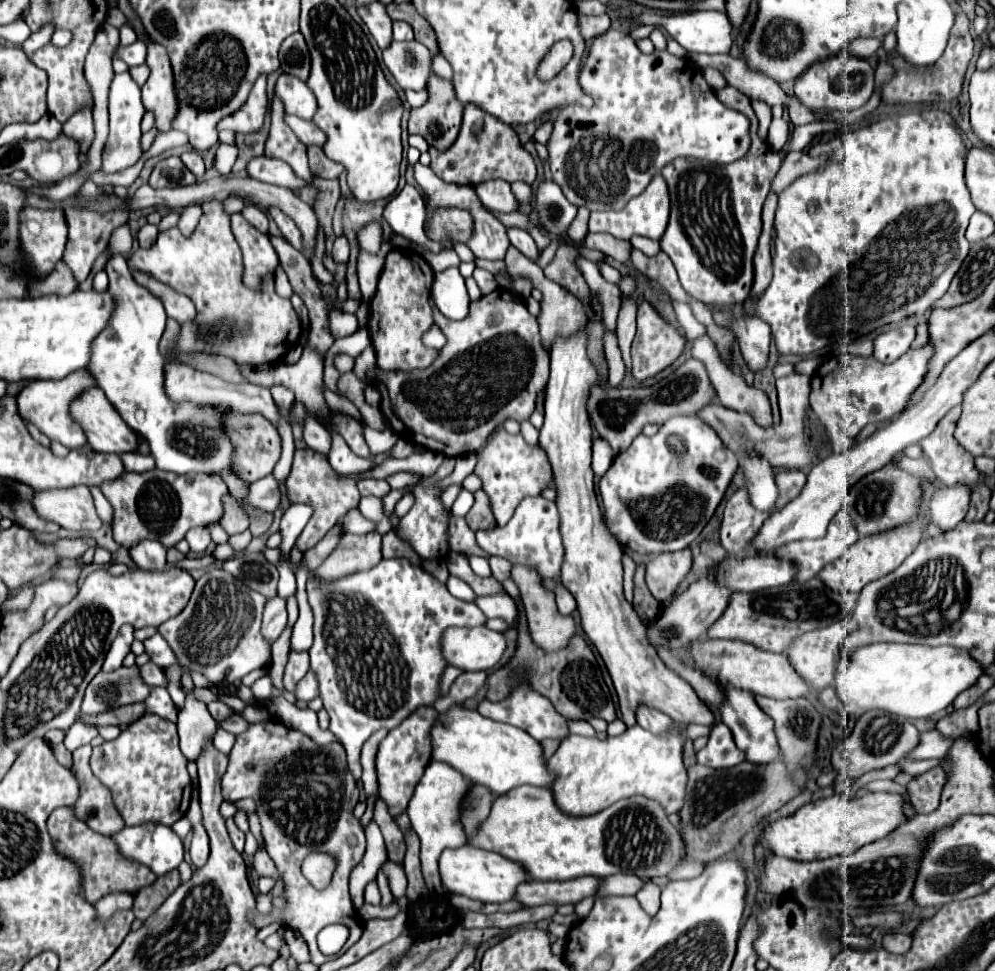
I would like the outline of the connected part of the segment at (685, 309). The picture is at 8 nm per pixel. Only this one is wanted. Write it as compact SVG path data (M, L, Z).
M674 303L674 313L676 313L676 319L678 319L682 331L686 333L686 337L690 341L694 341L706 333L706 327L696 321L696 317L692 315L692 311L686 303Z

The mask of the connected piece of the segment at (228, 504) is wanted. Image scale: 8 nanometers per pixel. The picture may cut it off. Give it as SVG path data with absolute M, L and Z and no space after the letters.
M226 493L226 499L224 501L224 515L220 519L220 525L222 529L228 531L228 535L236 535L236 533L242 533L248 529L248 513L238 505L238 501Z

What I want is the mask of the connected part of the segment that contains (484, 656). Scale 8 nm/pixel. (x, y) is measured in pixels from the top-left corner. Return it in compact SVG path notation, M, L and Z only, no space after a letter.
M448 627L442 633L442 655L448 665L462 671L494 667L506 649L506 639L488 627Z

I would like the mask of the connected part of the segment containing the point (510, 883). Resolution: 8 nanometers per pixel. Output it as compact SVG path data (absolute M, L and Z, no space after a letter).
M462 845L458 849L446 849L442 851L440 859L438 859L438 869L440 869L440 879L442 885L448 889L448 893L458 893L482 903L504 903L510 901L516 893L516 887L524 881L528 881L526 871L498 855L498 853L490 853L478 847L470 847L470 845Z

